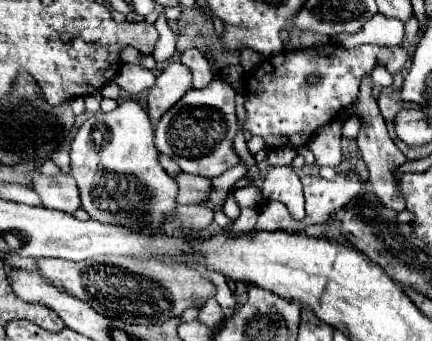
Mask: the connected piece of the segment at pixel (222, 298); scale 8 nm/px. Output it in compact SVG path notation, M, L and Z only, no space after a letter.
M210 272L208 278L210 278L210 280L214 282L214 286L216 286L216 302L220 304L222 312L224 312L226 316L232 316L232 314L234 314L234 308L236 308L236 302L234 302L234 296L232 296L228 284L226 284L226 278L224 278L222 274L218 276L216 272Z

